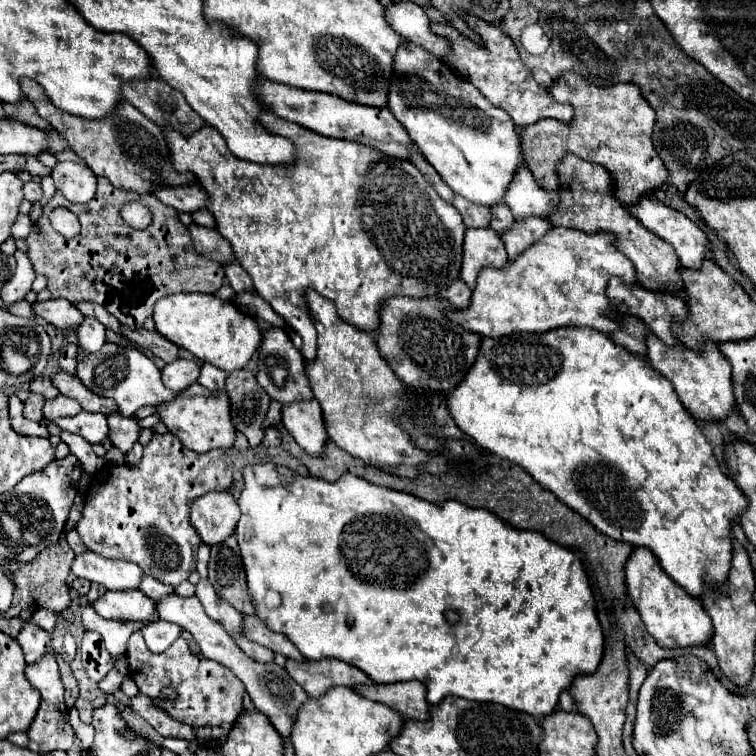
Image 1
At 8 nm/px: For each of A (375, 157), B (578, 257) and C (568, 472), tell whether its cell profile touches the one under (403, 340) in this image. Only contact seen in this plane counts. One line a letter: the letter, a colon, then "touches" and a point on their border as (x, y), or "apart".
A: touches (398, 296)
B: touches (463, 327)
C: touches (467, 371)

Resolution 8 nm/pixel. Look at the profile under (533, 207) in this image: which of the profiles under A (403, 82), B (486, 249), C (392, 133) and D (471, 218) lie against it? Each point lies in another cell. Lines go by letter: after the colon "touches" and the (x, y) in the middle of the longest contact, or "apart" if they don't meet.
A: touches (511, 181)
B: apart
C: apart
D: apart

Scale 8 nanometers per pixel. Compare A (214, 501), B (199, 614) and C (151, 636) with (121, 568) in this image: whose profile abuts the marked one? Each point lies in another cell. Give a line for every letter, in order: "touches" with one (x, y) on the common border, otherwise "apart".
A: apart
B: apart
C: apart

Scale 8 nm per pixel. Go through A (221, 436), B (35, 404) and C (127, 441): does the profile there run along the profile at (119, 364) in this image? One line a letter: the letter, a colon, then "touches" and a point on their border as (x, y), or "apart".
A: touches (165, 401)
B: apart
C: touches (124, 415)

